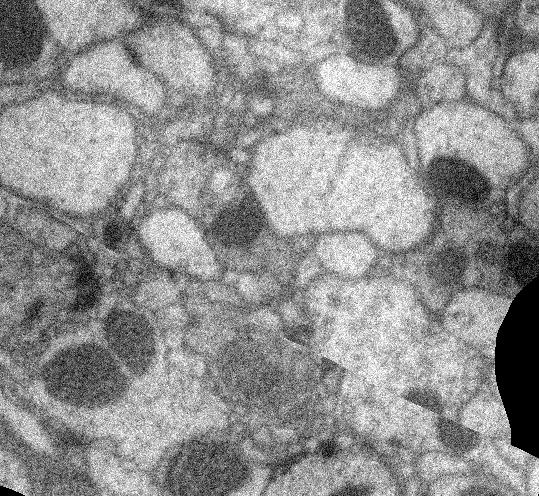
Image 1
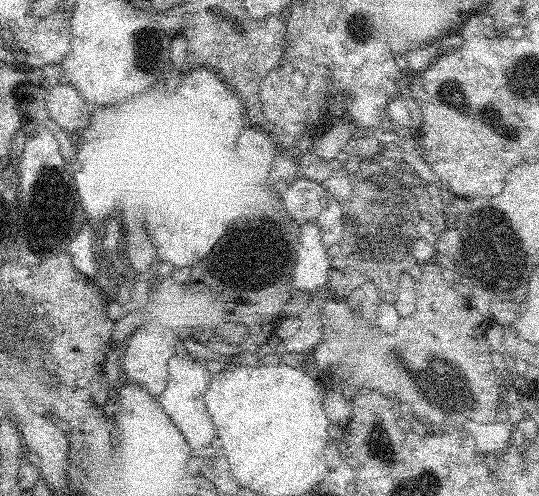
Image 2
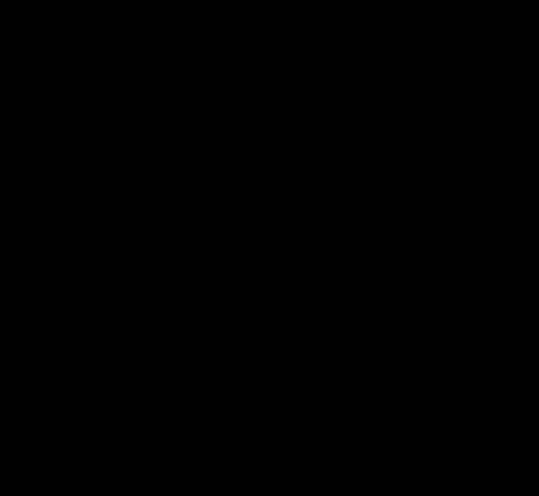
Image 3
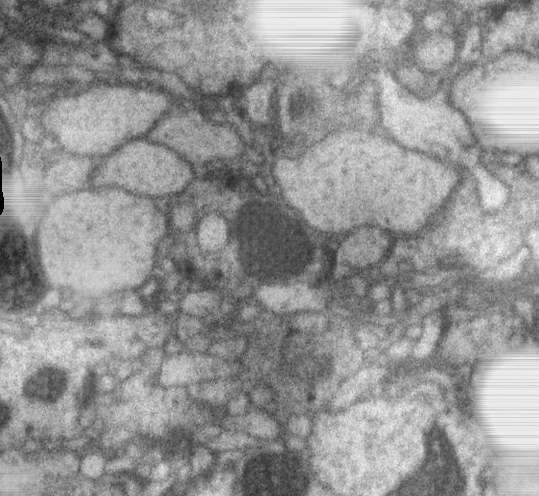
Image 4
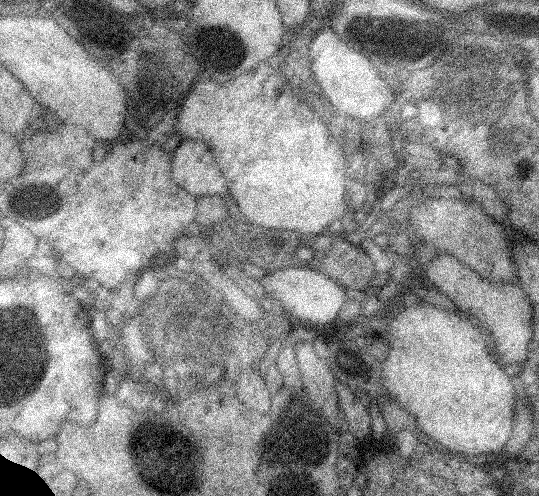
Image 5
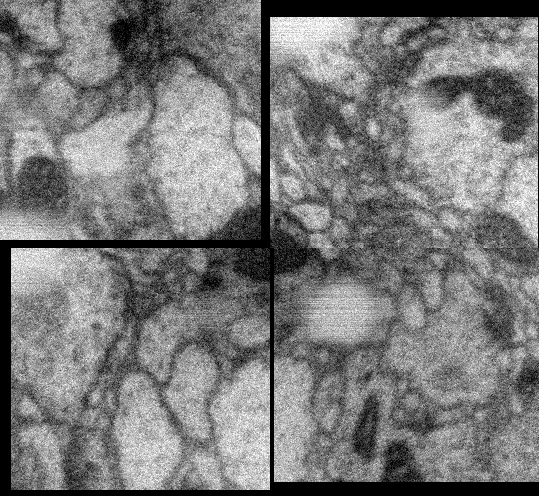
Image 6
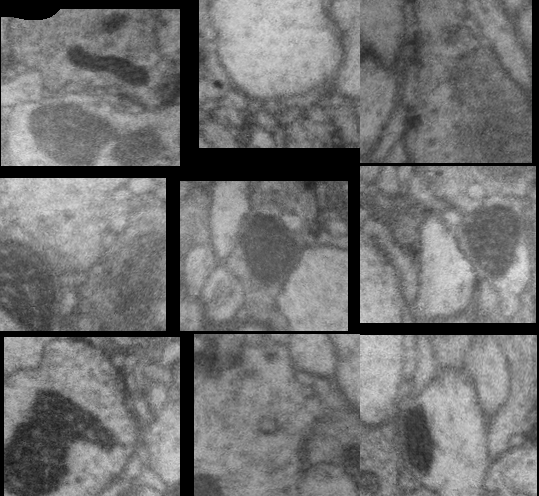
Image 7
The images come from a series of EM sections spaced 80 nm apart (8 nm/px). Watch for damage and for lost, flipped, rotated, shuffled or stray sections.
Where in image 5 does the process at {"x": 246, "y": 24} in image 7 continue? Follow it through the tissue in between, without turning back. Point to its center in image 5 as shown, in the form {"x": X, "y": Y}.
{"x": 443, "y": 377}

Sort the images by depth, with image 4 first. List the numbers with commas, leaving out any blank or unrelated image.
4, 6, 2, 7, 1, 5

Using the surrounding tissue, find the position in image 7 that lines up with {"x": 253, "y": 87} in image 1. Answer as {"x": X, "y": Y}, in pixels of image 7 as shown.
{"x": 378, "y": 174}

